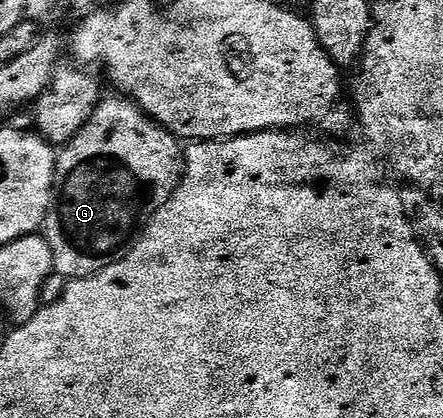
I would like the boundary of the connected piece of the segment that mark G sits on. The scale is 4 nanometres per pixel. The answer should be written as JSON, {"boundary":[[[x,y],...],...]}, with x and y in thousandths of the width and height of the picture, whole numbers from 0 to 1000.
{"boundary":[[[266,225],[251,232],[251,239],[221,242],[190,311],[181,311],[181,321],[147,344],[126,373],[117,471],[126,495],[117,493],[104,507],[99,562],[117,598],[122,648],[151,672],[214,660],[226,646],[278,622],[341,522],[388,476],[420,407],[413,337],[377,306],[361,304],[300,239]]]}

